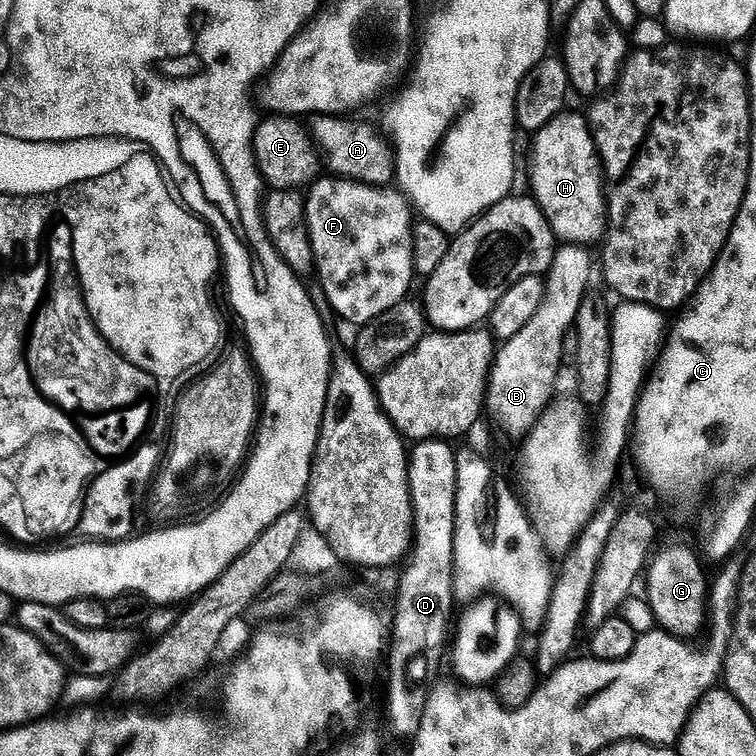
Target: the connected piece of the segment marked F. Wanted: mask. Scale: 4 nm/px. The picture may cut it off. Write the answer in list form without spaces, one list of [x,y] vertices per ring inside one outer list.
[[[317,179],[306,192],[308,233],[316,259],[314,272],[320,275],[329,306],[342,319],[363,326],[395,304],[405,303],[404,295],[414,281],[414,208],[408,196],[392,186],[324,179]]]

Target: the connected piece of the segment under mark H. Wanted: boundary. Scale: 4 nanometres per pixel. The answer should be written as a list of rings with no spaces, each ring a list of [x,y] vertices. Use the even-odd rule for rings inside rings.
[[[571,110],[555,116],[543,130],[535,133],[532,144],[532,192],[537,204],[548,219],[557,241],[565,245],[592,246],[592,243],[603,241],[609,227],[608,206],[606,203],[606,177],[602,167],[600,151],[596,149],[596,139],[592,137],[592,126]]]

